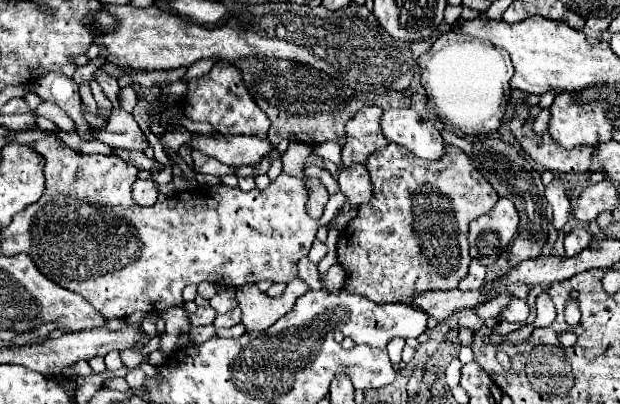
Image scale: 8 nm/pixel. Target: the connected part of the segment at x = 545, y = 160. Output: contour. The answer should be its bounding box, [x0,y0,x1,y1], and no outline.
[509,107,595,173]

